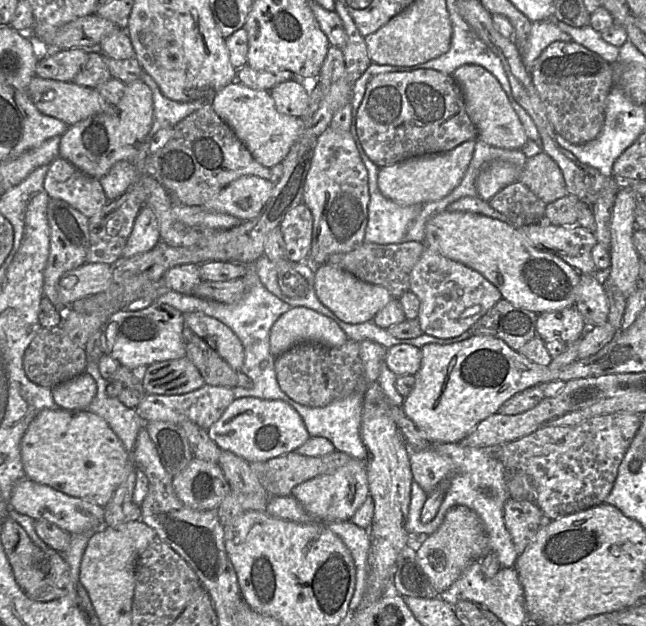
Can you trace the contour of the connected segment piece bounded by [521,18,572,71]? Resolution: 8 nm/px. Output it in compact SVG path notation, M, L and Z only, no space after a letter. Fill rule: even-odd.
M549 18L532 23L529 38L521 55L527 70L530 71L541 53L556 41L570 42L572 39L557 26L555 19Z

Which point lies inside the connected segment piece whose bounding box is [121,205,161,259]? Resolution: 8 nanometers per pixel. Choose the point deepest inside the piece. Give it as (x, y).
(145, 234)

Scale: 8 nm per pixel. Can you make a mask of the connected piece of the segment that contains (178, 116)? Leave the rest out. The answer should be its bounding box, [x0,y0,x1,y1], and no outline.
[141,70,212,134]

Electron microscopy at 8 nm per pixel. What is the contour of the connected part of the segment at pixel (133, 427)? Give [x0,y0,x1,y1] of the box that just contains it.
[84,343,145,451]

